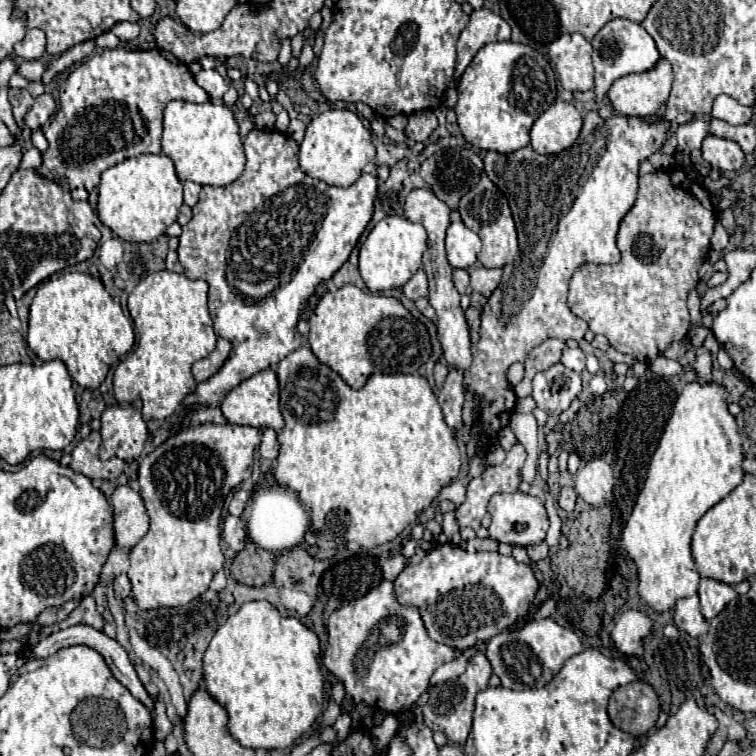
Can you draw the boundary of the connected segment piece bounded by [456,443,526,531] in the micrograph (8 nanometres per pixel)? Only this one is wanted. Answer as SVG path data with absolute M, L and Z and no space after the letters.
M516 443L506 459L496 465L488 467L480 477L474 477L468 483L466 501L456 509L456 521L460 527L472 527L474 531L480 529L480 521L486 515L488 501L494 493L514 493L518 491L518 473L524 465L526 449Z

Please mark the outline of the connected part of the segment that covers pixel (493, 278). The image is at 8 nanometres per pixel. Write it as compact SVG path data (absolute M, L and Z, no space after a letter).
M476 267L470 271L470 285L474 293L480 293L484 297L490 297L492 291L498 287L502 277L502 269L486 269L486 267Z

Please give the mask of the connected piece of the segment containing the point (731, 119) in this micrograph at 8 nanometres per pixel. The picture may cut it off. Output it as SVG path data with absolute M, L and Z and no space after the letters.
M720 95L714 101L712 117L728 121L730 125L744 125L744 123L748 123L752 119L752 109L740 105L736 99L732 99L728 95Z

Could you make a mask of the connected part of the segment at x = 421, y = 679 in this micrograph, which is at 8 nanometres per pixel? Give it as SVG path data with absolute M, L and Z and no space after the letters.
M382 581L368 595L336 609L328 619L328 637L324 667L344 683L354 703L366 703L392 715L412 711L414 717L420 717L422 707L416 701L426 691L432 673L456 657L456 649L430 639L418 607L396 601L390 581Z

